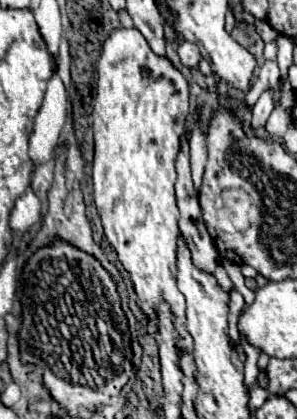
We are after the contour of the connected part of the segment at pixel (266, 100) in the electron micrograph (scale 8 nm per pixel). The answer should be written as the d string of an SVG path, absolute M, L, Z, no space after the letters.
M267 91L259 97L259 101L255 103L253 107L253 113L251 113L251 129L259 129L259 127L265 127L265 121L267 117L271 115L273 111L273 99L271 99L273 91Z

